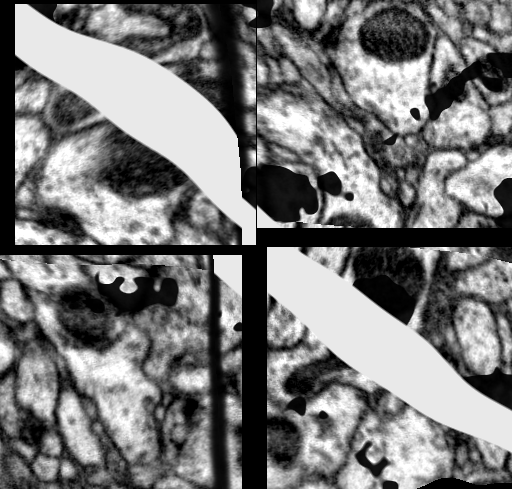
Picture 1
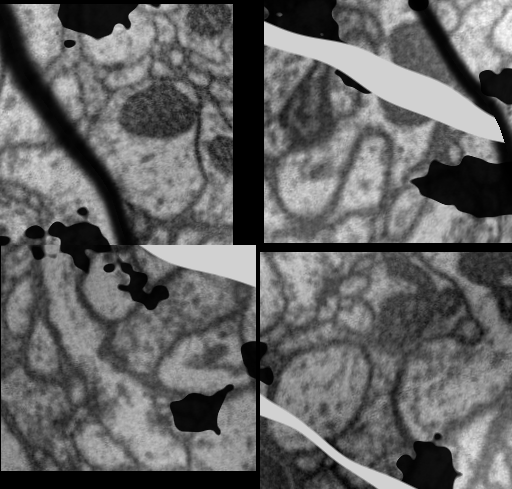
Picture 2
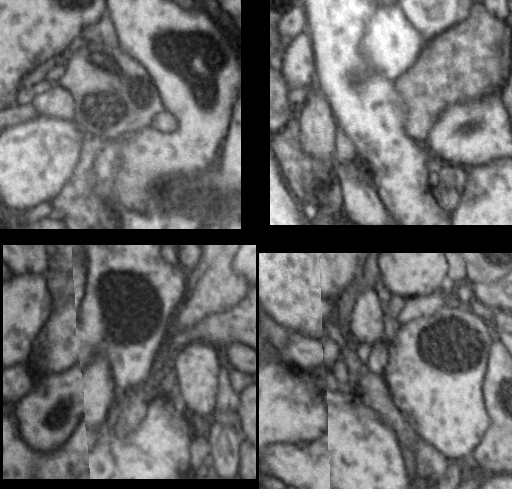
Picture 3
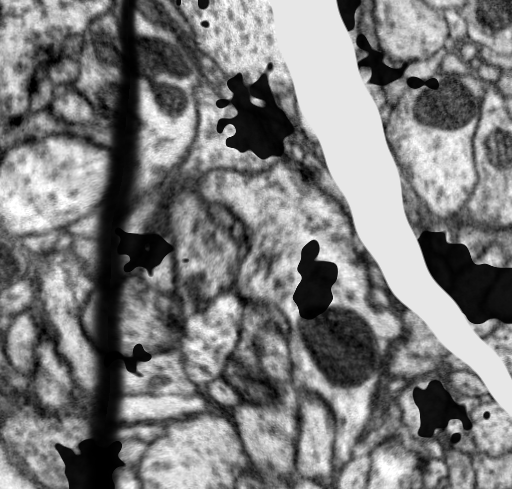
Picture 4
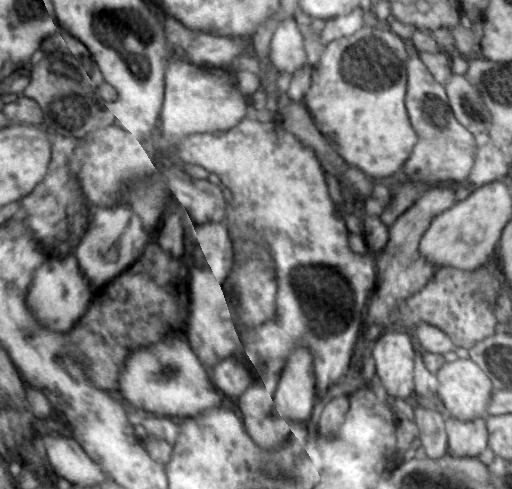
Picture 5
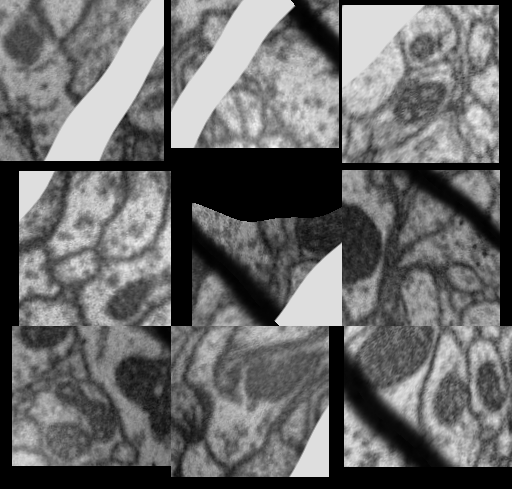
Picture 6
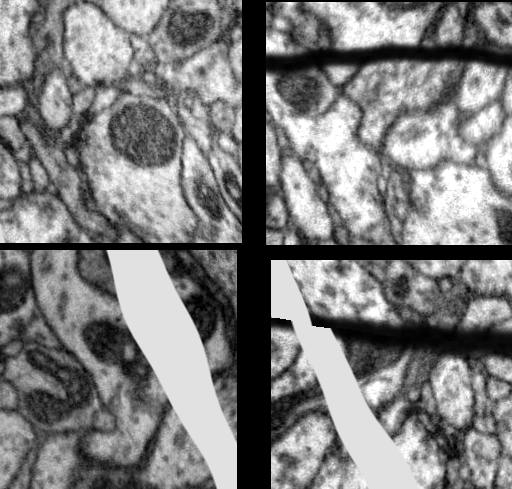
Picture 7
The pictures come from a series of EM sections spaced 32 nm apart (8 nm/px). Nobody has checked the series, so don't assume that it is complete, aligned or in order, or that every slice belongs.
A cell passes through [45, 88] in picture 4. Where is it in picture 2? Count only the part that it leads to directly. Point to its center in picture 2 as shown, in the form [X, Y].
[330, 308]

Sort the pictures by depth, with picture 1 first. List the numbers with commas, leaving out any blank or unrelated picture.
1, 7, 6, 3, 5, 2, 4

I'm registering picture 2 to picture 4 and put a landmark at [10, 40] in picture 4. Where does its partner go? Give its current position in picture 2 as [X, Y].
[301, 259]

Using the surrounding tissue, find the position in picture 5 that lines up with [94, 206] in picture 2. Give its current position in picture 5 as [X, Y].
[269, 188]

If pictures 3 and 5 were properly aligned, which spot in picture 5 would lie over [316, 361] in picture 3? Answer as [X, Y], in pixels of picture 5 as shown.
[228, 57]

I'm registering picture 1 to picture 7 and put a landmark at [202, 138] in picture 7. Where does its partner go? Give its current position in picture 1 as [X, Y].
[455, 33]

